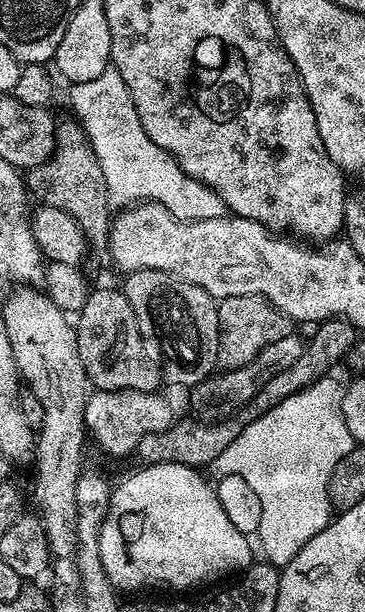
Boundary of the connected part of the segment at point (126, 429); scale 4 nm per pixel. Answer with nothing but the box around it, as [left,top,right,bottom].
[86,391,175,457]

